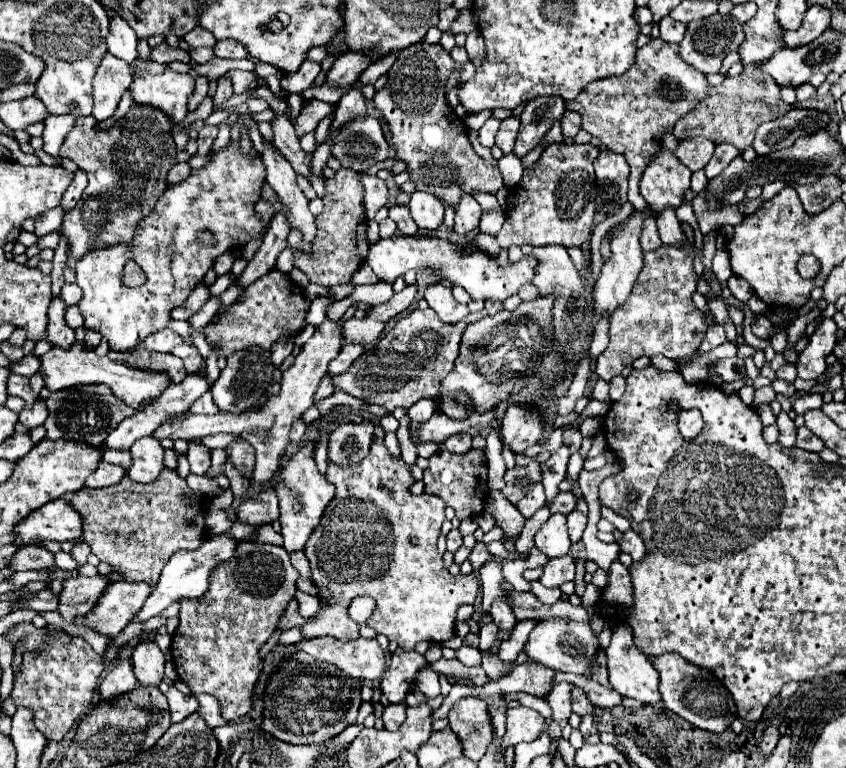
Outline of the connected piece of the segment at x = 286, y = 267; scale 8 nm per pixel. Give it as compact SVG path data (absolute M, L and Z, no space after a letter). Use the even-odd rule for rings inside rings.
M289 247L279 253L279 257L277 257L277 269L281 273L289 273L293 269L293 253L295 253L295 249L289 249Z

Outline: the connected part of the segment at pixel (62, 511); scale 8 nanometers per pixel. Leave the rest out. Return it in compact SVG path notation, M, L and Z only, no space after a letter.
M55 499L27 515L15 527L15 533L17 533L15 545L27 545L35 539L75 543L83 535L83 519L69 505L67 499Z

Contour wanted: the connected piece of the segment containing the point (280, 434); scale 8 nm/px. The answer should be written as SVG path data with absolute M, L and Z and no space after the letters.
M323 321L315 335L303 345L301 353L295 357L293 367L289 367L283 373L283 381L281 381L281 393L277 397L269 397L267 403L259 409L259 411L251 411L251 413L217 413L217 415L193 415L187 413L183 415L183 419L171 419L165 421L155 433L155 439L199 439L199 437L207 437L213 433L233 433L243 437L245 441L249 441L255 447L257 459L255 459L255 469L253 469L253 481L259 485L269 483L279 467L281 467L281 459L285 455L285 449L289 445L289 429L291 425L313 405L313 395L317 391L317 385L321 381L321 377L327 373L327 365L331 359L335 359L335 355L341 351L343 345L343 327L339 327L337 321Z

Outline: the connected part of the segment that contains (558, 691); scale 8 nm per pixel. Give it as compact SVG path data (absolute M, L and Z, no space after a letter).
M559 683L559 685L555 685L555 687L547 693L545 701L549 703L549 707L551 707L551 711L553 711L551 721L557 723L559 727L565 727L565 725L567 725L567 719L569 719L569 715L571 715L571 685L569 685L569 683Z

